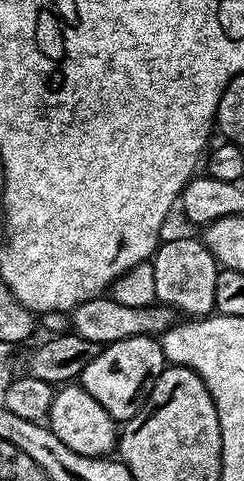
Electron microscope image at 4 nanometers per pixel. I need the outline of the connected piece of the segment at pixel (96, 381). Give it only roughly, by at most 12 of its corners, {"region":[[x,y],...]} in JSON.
{"region":[[126,337],[101,349],[79,382],[127,421],[165,366],[159,338]]}

